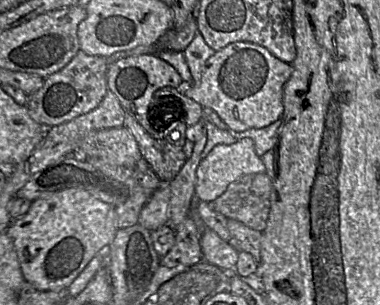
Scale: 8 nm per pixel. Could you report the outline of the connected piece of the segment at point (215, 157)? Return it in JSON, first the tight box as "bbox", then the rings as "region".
{"bbox":[195,138,266,202],"region":[[[242,138],[229,145],[219,144],[201,160],[197,168],[195,193],[201,202],[212,202],[221,196],[232,182],[243,175],[255,173],[266,173],[266,167],[257,155],[251,138]]]}

